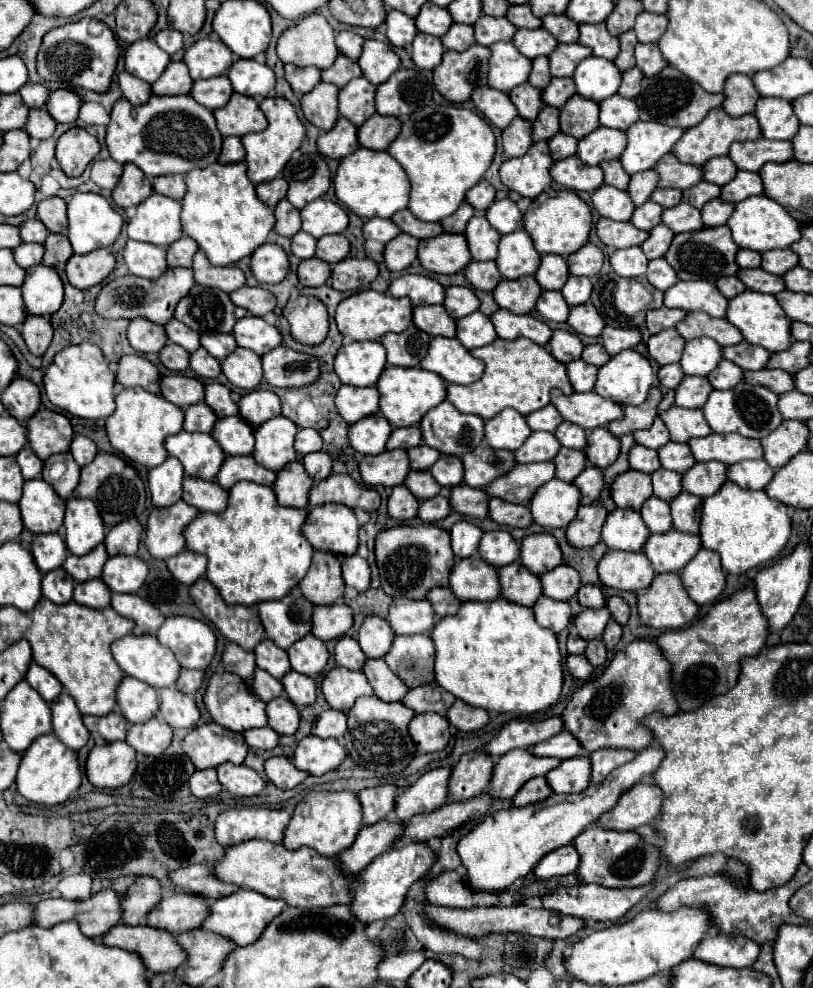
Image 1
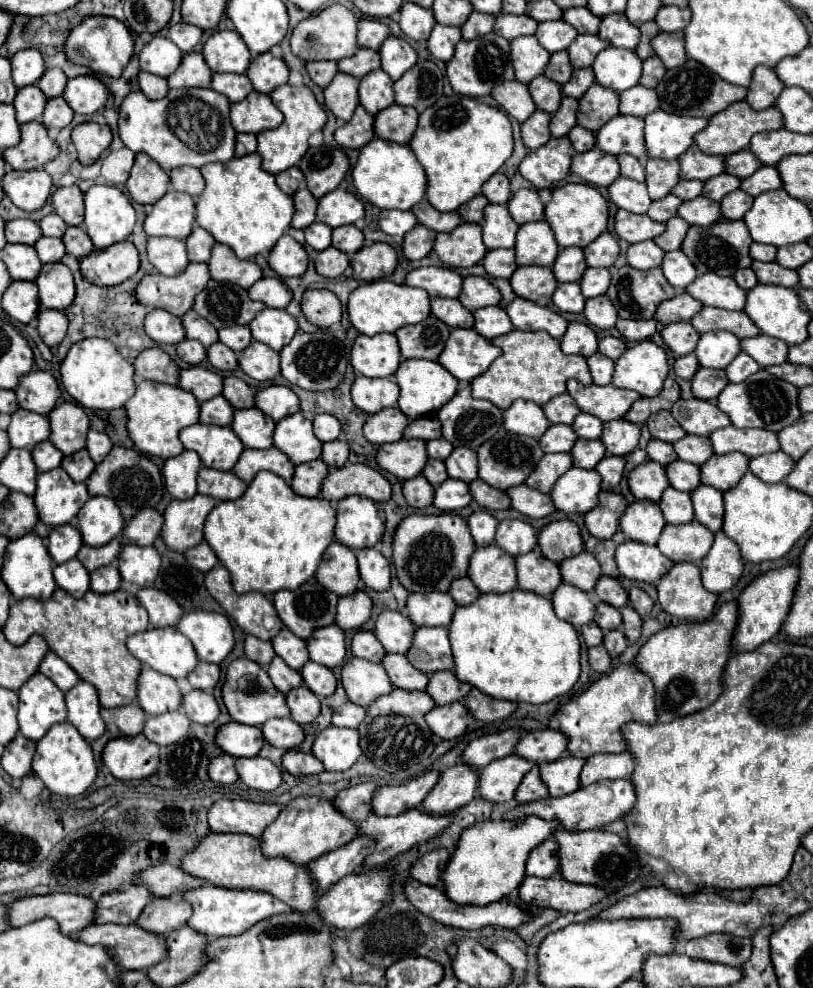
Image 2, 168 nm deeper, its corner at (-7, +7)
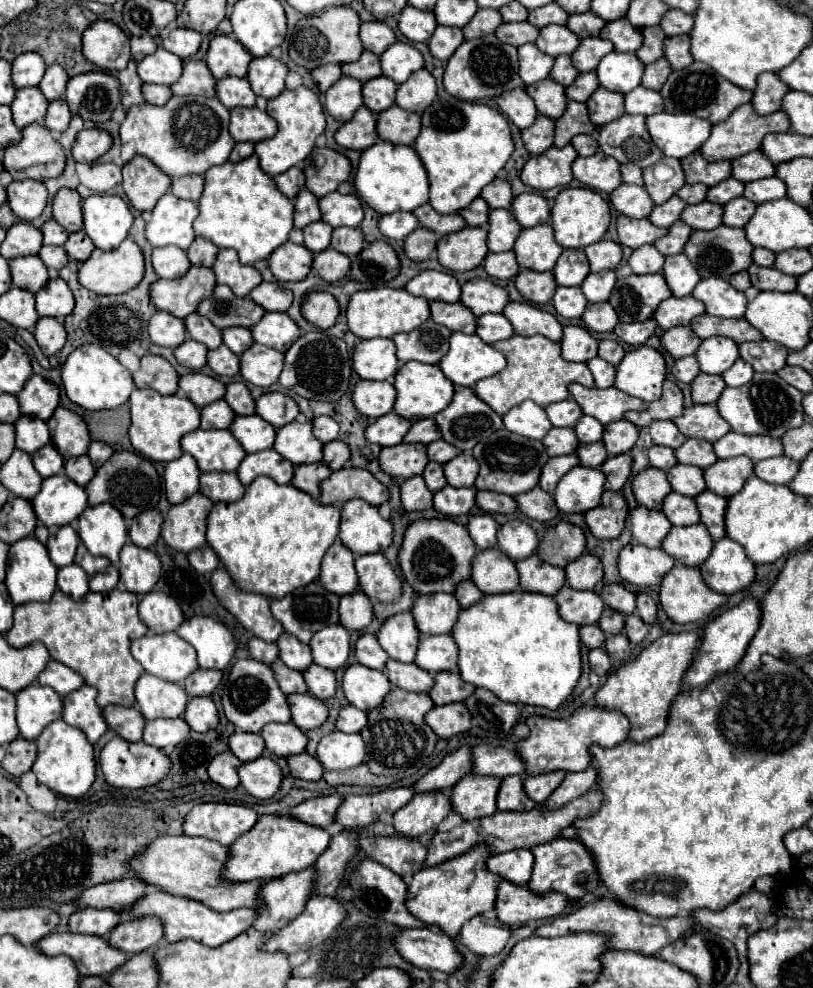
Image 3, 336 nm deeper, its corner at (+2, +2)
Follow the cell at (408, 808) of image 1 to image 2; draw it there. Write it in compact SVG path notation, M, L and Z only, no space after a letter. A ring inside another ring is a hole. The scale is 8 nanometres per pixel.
M431 770L401 786L383 786L373 794L373 814L377 816L397 816L405 810L417 808L431 788L437 784L439 772Z

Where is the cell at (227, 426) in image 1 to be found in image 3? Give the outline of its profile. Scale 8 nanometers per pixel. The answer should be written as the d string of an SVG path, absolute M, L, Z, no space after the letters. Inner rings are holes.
M258 415L234 417L230 425L230 433L238 439L238 443L244 447L246 453L258 453L270 449L276 435L274 427Z

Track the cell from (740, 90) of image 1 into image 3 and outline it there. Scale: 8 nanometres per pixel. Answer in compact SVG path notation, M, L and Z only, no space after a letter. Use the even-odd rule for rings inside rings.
M764 73L758 77L754 95L752 95L752 107L758 115L770 115L780 109L780 101L788 87L780 81L776 73Z

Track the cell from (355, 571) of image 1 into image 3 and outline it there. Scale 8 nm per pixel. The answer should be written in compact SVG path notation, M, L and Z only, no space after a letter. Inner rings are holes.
M382 553L356 557L356 573L360 591L364 591L372 603L398 599L400 579Z

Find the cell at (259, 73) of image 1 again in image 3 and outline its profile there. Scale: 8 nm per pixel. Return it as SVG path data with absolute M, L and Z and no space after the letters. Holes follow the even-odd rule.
M266 55L250 61L246 79L252 85L252 91L256 95L272 99L284 91L286 73L288 73L288 67L282 61Z

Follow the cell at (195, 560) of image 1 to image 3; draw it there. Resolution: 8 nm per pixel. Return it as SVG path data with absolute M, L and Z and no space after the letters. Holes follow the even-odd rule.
M204 545L202 549L196 549L192 553L188 553L188 561L190 561L190 567L194 571L198 571L200 575L210 575L220 565L216 553L208 545Z

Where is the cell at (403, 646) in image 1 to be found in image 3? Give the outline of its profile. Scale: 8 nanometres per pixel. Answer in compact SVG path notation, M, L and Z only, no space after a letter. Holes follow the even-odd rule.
M422 635L414 663L432 675L456 671L456 655L456 643L450 635Z

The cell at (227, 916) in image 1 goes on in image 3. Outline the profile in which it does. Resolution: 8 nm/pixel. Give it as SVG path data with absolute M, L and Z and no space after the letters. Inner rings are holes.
M150 889L142 901L136 903L136 907L132 907L132 911L122 911L122 921L134 919L134 917L146 917L146 915L154 915L160 917L164 923L164 939L168 939L168 943L176 943L182 939L194 939L198 943L204 943L208 947L220 947L222 943L228 943L230 939L234 939L236 935L240 935L242 931L250 929L254 925L254 921L258 919L256 909L232 909L226 913L220 911L212 911L210 907L206 907L200 901L188 899L188 897L178 897L178 895L170 895L162 889Z

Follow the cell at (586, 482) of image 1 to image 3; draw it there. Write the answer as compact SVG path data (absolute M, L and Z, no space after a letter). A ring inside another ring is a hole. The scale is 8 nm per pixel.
M628 453L618 455L618 457L608 457L602 465L600 471L606 475L604 489L606 491L620 491L626 479L630 477L630 467L632 467L632 457Z

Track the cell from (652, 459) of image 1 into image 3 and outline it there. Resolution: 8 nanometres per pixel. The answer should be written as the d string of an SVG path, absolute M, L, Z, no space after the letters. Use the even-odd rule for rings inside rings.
M652 445L648 451L648 457L650 457L650 465L662 471L668 471L670 467L674 467L674 465L666 465L668 461L676 461L674 451L670 447L660 447L660 445Z

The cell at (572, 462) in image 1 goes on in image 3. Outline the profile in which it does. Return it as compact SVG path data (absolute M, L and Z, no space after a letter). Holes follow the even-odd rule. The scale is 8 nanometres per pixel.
M596 441L596 443L590 443L590 445L580 443L578 449L576 449L576 455L578 455L582 467L600 467L608 457L602 441Z

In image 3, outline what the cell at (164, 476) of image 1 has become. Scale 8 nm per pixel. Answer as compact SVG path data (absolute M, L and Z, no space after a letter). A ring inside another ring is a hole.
M184 453L180 459L170 461L164 467L166 499L172 505L176 505L176 503L192 497L198 491L198 477L200 477L200 469L192 455Z

